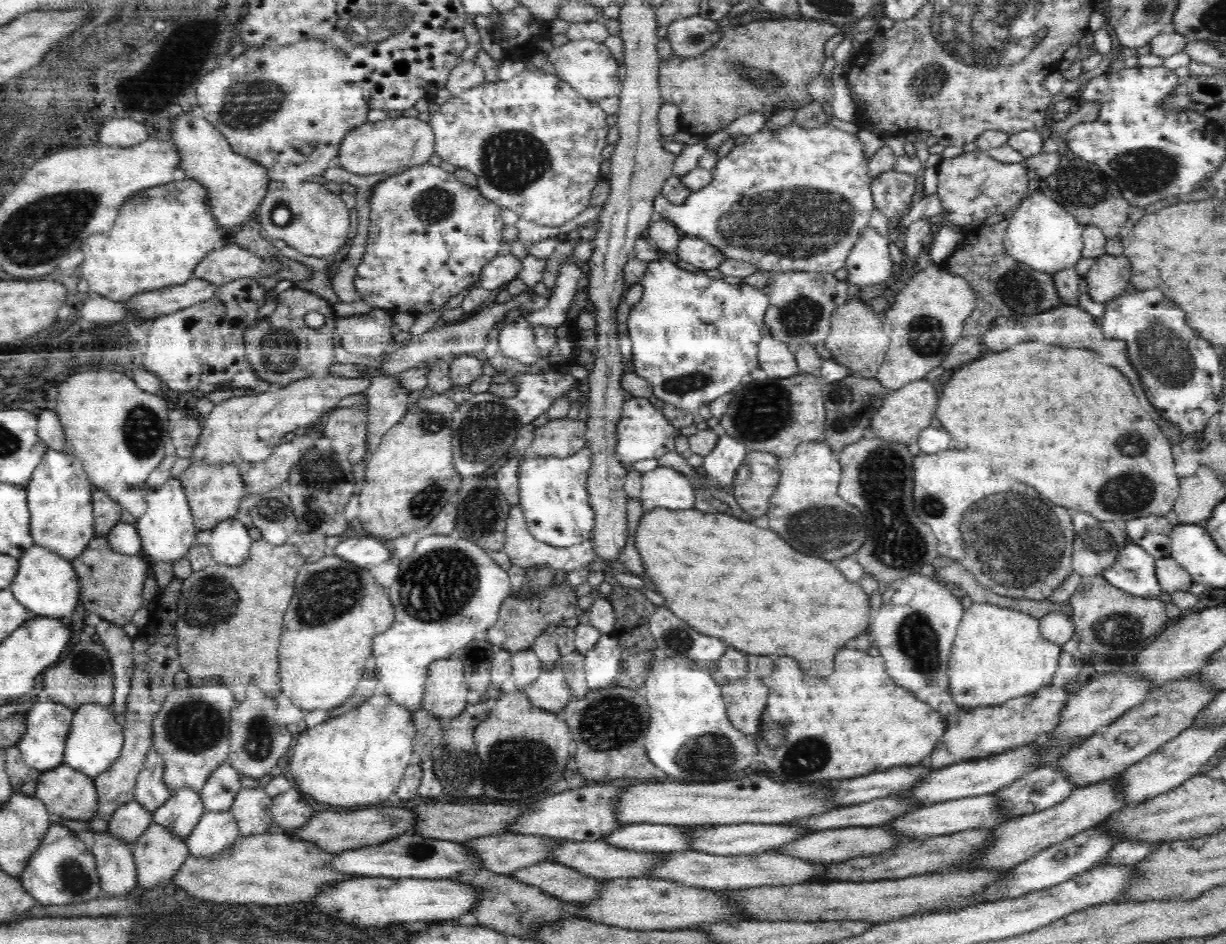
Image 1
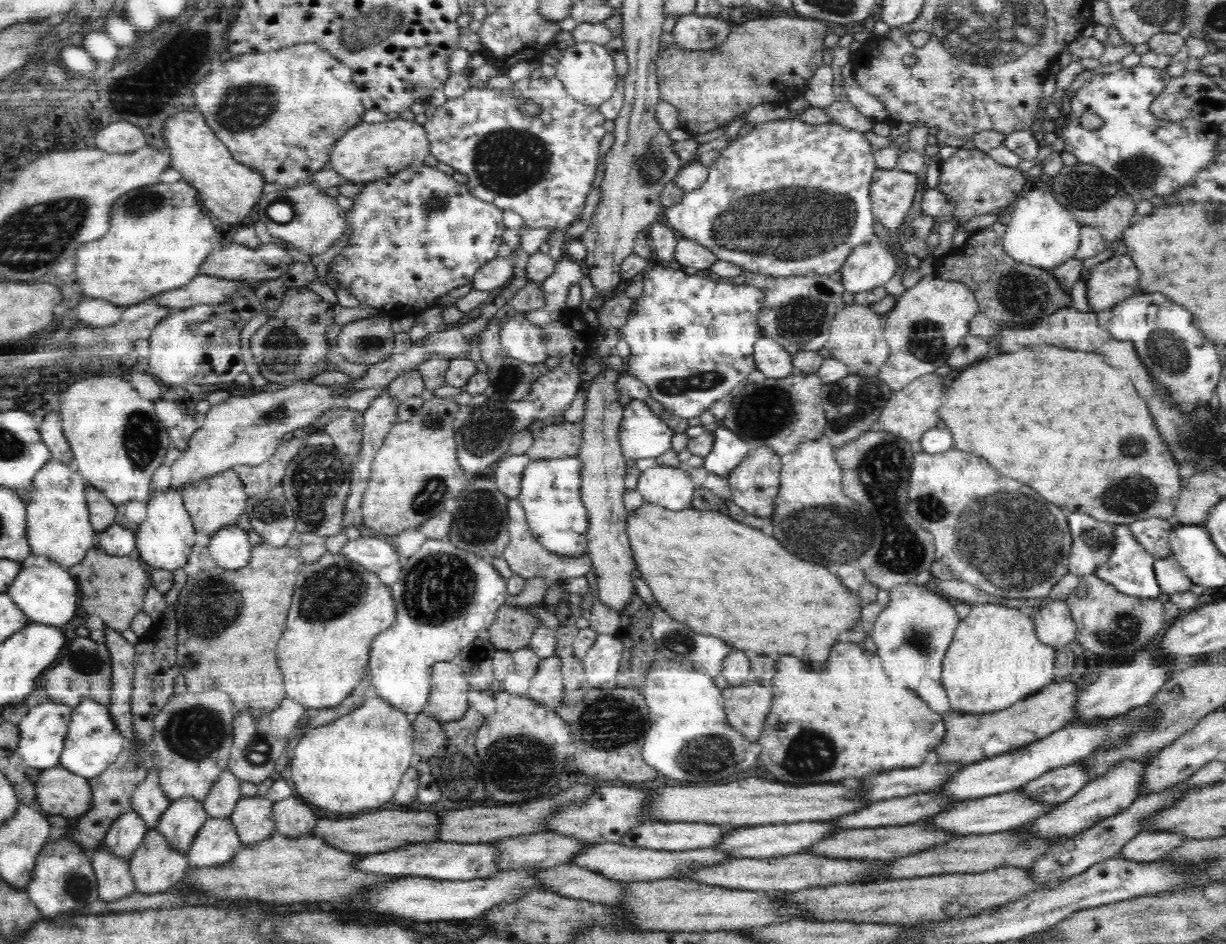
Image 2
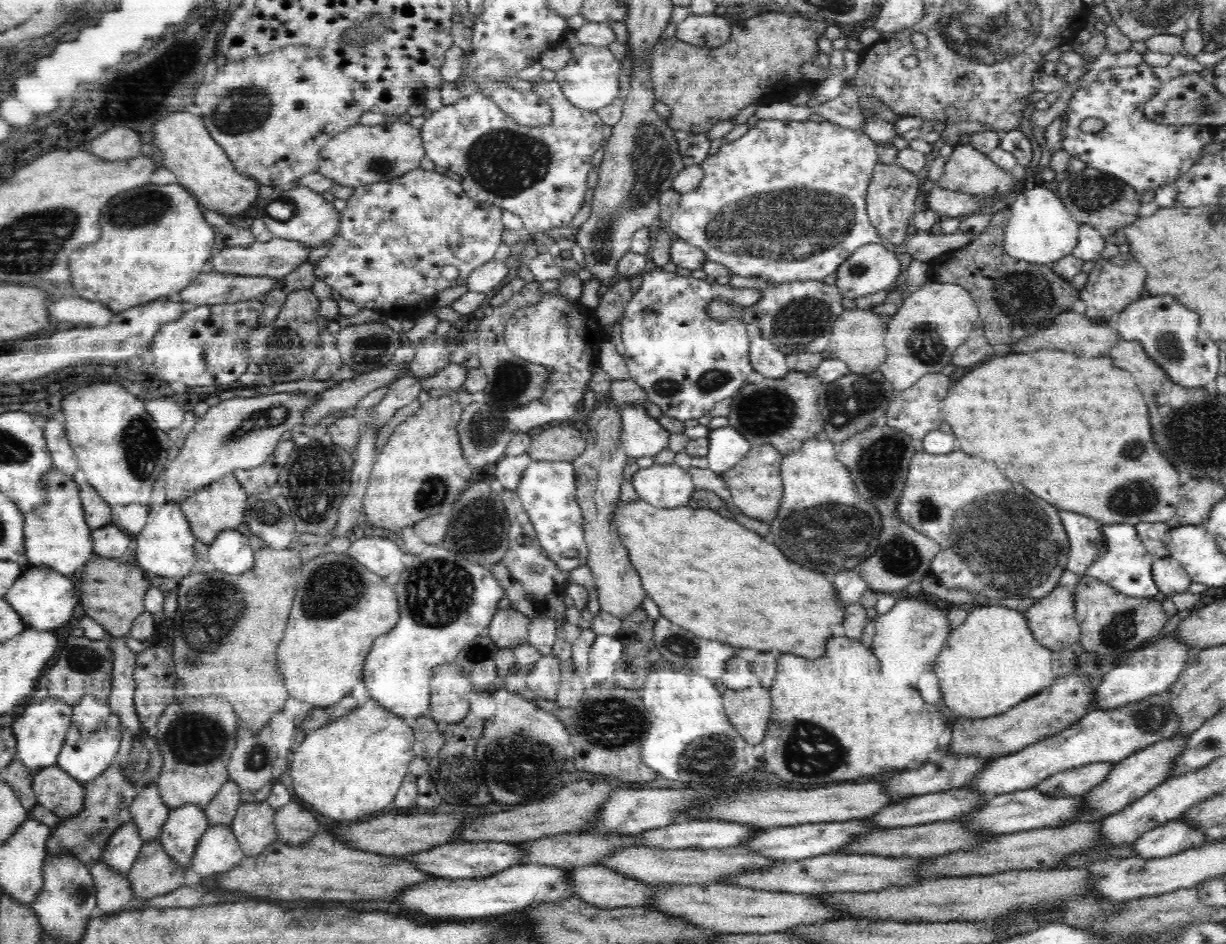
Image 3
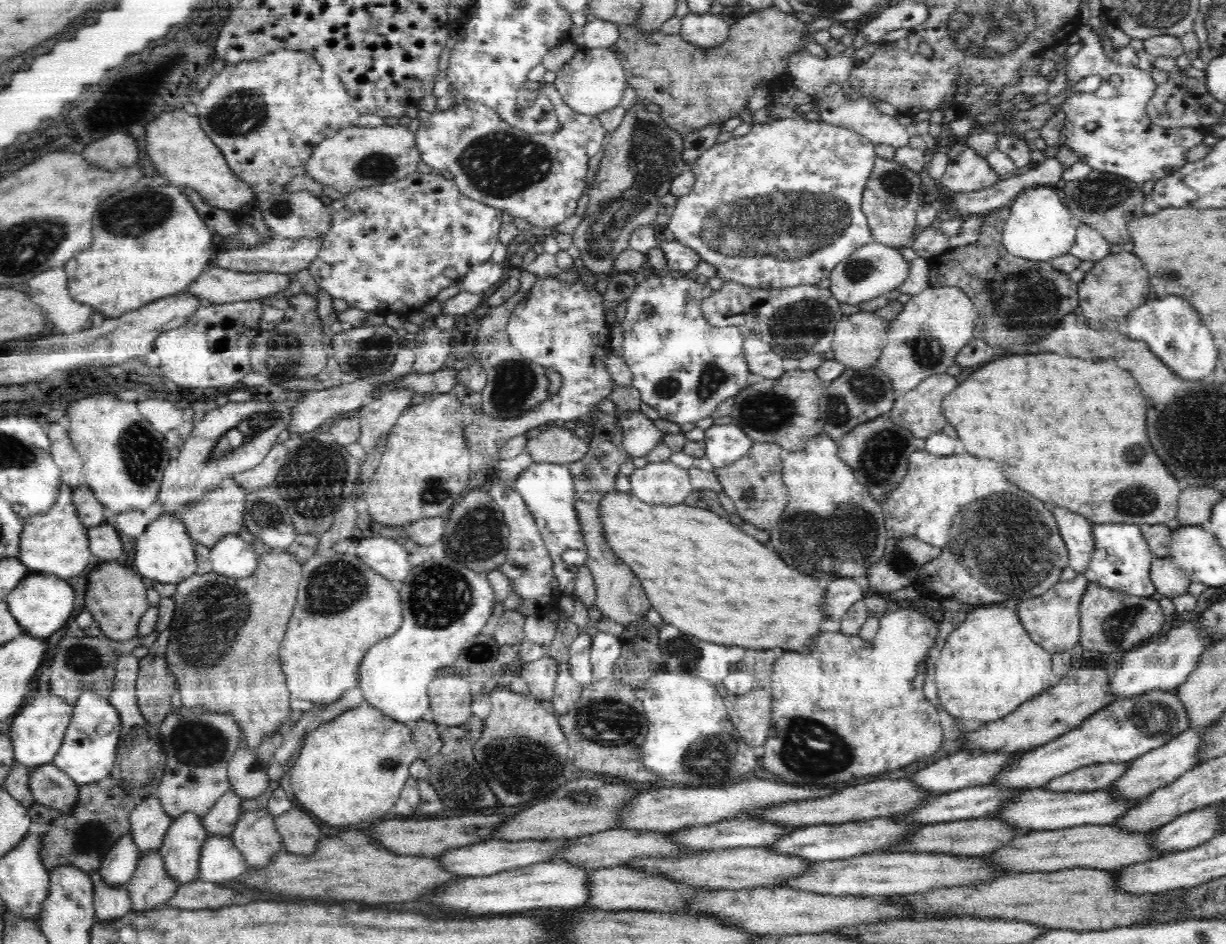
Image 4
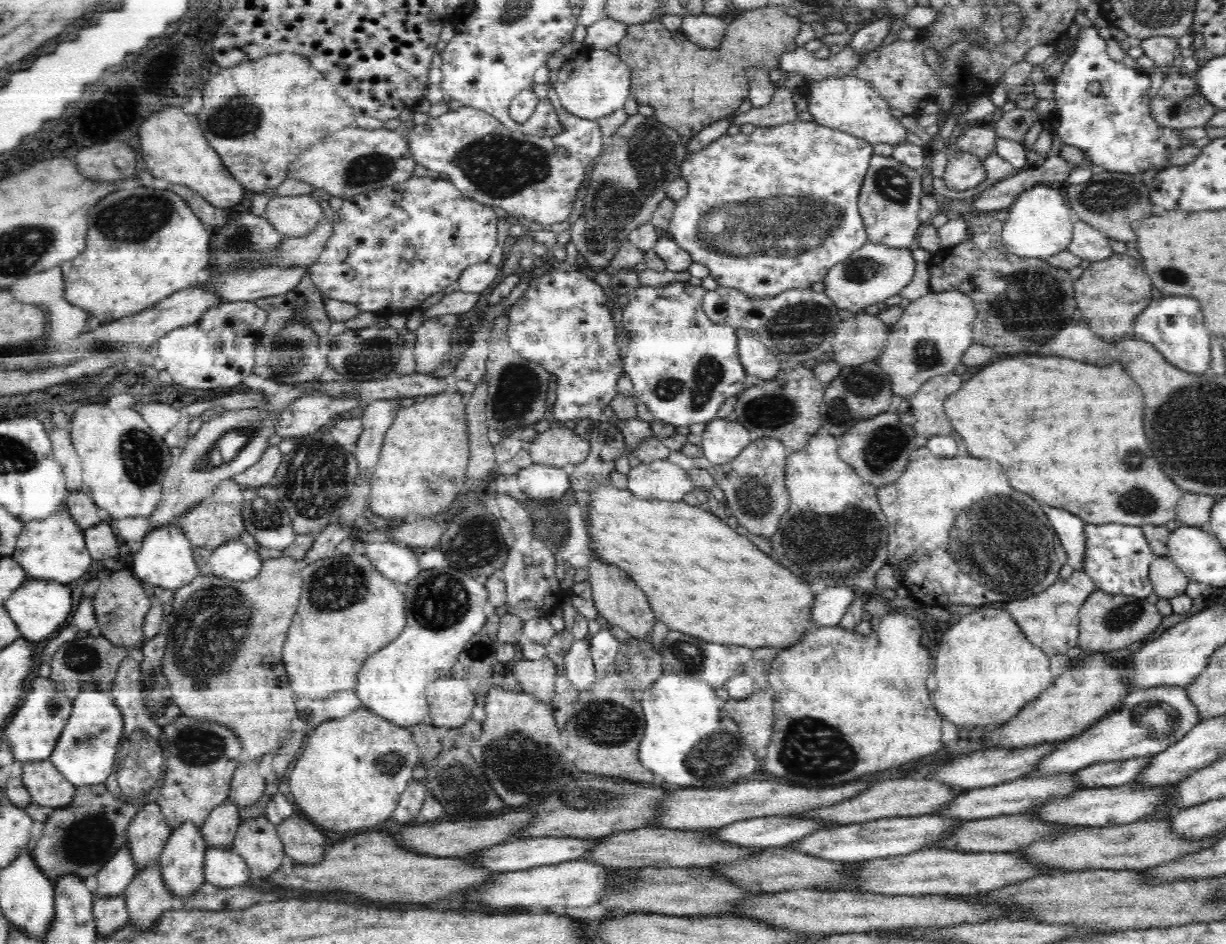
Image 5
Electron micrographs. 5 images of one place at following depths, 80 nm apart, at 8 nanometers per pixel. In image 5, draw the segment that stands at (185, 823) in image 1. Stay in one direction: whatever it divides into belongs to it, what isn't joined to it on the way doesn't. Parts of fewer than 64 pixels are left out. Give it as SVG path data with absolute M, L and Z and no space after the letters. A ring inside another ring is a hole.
M184 822L174 832L171 832L168 842L160 854L159 865L166 888L178 901L194 896L196 890L204 884L204 858L206 850L207 846L201 835L200 828L196 828L195 824Z

